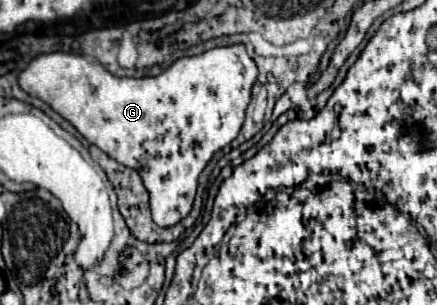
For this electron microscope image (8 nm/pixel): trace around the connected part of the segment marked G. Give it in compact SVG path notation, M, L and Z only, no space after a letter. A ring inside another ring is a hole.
M244 45L216 47L196 57L182 57L158 77L122 79L110 75L102 65L92 65L84 55L46 53L38 55L18 75L18 85L32 97L48 103L58 115L70 121L80 135L116 161L136 169L150 193L152 219L160 227L174 227L192 211L198 177L216 151L236 139L244 111L250 101L250 89L258 69L248 57Z

